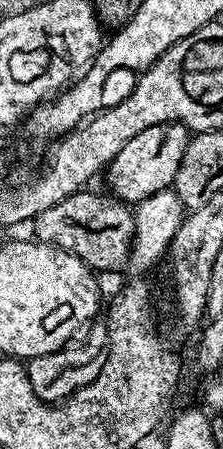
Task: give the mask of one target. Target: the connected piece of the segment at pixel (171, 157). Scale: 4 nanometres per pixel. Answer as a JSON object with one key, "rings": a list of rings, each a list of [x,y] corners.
{"rings":[[[177,123],[148,127],[140,131],[140,135],[132,135],[124,151],[120,151],[120,155],[113,157],[109,163],[109,192],[122,203],[137,203],[157,193],[167,192],[174,184],[180,159],[184,159],[191,136],[191,130]]]}

